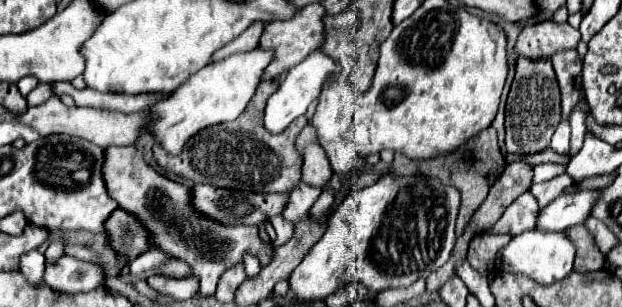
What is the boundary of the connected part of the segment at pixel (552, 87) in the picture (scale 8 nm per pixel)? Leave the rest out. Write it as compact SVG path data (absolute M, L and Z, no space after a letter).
M519 56L515 66L515 78L507 96L505 114L505 146L507 152L535 154L549 146L549 140L559 124L559 86L549 58L529 60Z

